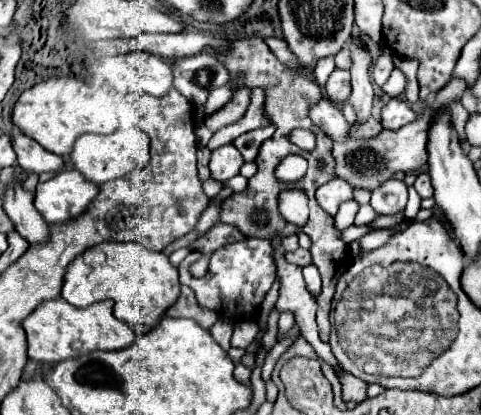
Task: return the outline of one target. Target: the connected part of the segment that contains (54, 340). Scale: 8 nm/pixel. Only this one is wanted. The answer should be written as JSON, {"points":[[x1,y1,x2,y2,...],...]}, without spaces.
{"points":[[61,296,38,305,34,313,30,313,22,323,28,337,28,357,40,363,56,365,58,361,66,361,70,357,78,357,94,349,116,351,116,349,128,347,136,339,136,335,126,323,118,321,112,315,112,307,114,307,112,301,102,301,102,303,94,303,90,307,78,309]]}

